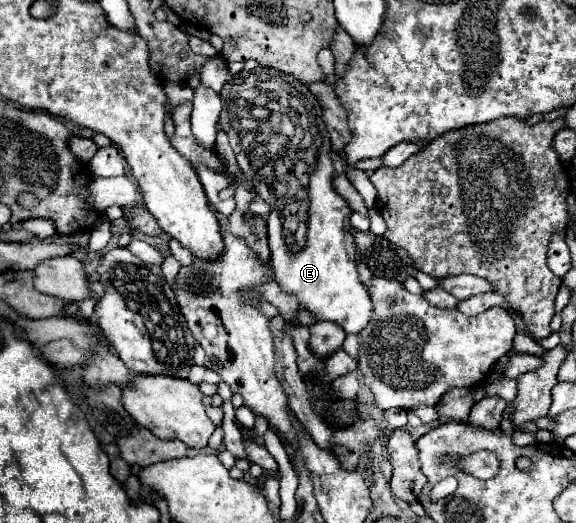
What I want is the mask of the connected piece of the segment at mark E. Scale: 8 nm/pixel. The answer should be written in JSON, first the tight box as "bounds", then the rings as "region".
{"bounds":[220,66,372,334],"region":[[[258,66],[256,70],[250,70],[250,72],[248,72],[248,70],[242,70],[240,74],[232,76],[232,78],[224,84],[220,96],[222,96],[222,104],[224,104],[222,114],[220,114],[220,126],[222,126],[222,130],[224,130],[224,132],[228,134],[228,138],[230,138],[230,146],[232,146],[232,150],[234,150],[234,154],[236,154],[238,166],[240,166],[240,170],[244,172],[244,176],[250,180],[250,184],[254,186],[256,194],[258,194],[262,200],[266,200],[266,202],[274,208],[272,214],[268,216],[268,240],[270,240],[270,252],[272,252],[272,256],[270,256],[270,266],[272,266],[272,270],[276,272],[276,278],[274,278],[274,280],[280,284],[280,288],[282,288],[284,292],[296,296],[298,308],[300,308],[300,310],[308,310],[310,314],[316,316],[316,320],[330,320],[330,322],[340,324],[340,326],[346,330],[346,334],[358,334],[358,332],[370,322],[370,316],[372,316],[372,302],[370,302],[370,296],[368,296],[366,286],[358,280],[358,270],[356,270],[356,262],[354,262],[354,260],[356,260],[356,258],[354,258],[354,254],[356,254],[356,244],[354,244],[354,238],[352,238],[352,234],[350,234],[350,214],[352,214],[352,212],[350,212],[350,208],[348,208],[348,202],[346,202],[340,194],[336,194],[334,188],[332,188],[332,174],[334,174],[334,168],[332,168],[332,160],[330,160],[330,154],[328,154],[330,136],[328,136],[328,130],[326,130],[326,126],[324,126],[324,120],[322,120],[322,108],[320,108],[320,104],[316,102],[316,98],[312,96],[312,92],[310,92],[300,80],[294,80],[292,76],[284,76],[284,74],[280,74],[278,70],[264,68],[264,66]]]}

